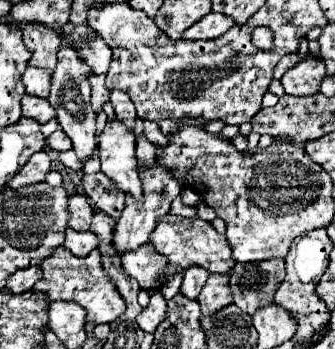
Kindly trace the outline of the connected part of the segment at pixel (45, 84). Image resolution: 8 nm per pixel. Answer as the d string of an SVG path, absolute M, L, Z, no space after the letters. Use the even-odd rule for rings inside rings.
M27 68L23 74L23 84L27 94L31 96L39 96L39 98L47 98L49 96L49 88L51 88L51 72L45 72L41 68Z

